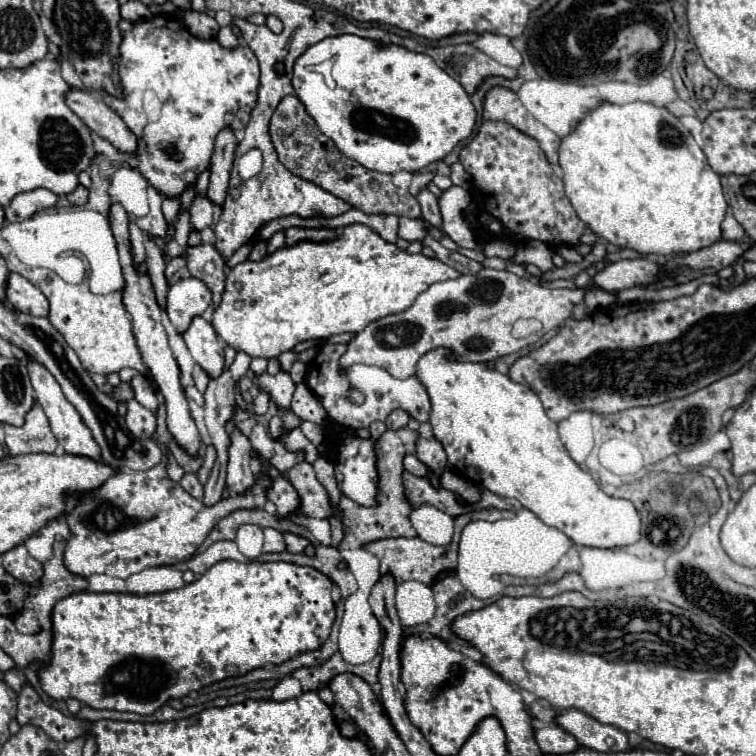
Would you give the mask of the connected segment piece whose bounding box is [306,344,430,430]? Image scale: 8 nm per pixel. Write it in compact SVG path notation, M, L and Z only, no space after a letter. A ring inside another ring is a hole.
M326 344L320 348L320 352L308 364L308 370L306 370L308 388L320 398L330 420L334 420L342 428L358 430L358 428L368 428L374 420L386 420L390 412L402 408L418 422L428 422L430 396L428 396L426 388L418 382L416 376L398 380L398 378L390 376L390 372L386 368L366 366L366 364L354 364L350 368L340 368L338 364L340 364L340 358L344 352L346 352L346 344ZM352 390L358 390L364 394L362 404L356 404L350 400Z

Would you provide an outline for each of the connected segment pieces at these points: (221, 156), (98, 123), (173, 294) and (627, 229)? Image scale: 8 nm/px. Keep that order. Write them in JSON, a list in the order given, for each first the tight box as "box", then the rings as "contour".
[{"box":[206,128,236,208],"contour":[[[226,128],[216,138],[214,154],[210,160],[210,184],[208,184],[208,194],[206,194],[210,202],[214,202],[218,208],[222,208],[222,202],[226,200],[230,170],[234,162],[234,150],[236,150],[234,132]]]},{"box":[66,88,136,154],"contour":[[[70,88],[66,92],[66,104],[74,114],[80,116],[80,120],[90,130],[110,140],[120,152],[124,154],[136,152],[136,136],[126,128],[122,118],[114,110],[110,110],[100,98],[92,96],[86,90]]]},{"box":[166,278,212,334],"contour":[[[184,278],[170,286],[166,300],[166,314],[178,334],[184,334],[196,316],[212,304],[212,294],[198,278]]]},{"box":[560,102,728,254],"contour":[[[632,102],[632,104],[624,104],[624,106],[600,104],[596,110],[592,110],[590,114],[584,116],[584,120],[578,124],[578,128],[574,132],[570,132],[566,138],[562,138],[562,144],[560,144],[560,168],[564,172],[566,196],[572,202],[578,218],[596,236],[604,238],[606,242],[610,242],[614,246],[630,248],[630,250],[636,250],[640,254],[688,254],[688,252],[696,252],[696,250],[700,250],[704,246],[710,246],[710,244],[722,240],[722,222],[724,222],[724,216],[726,216],[726,210],[728,210],[728,202],[724,198],[720,176],[710,168],[704,152],[694,142],[692,134],[666,108],[658,108],[658,106],[646,104],[646,102]]]}]

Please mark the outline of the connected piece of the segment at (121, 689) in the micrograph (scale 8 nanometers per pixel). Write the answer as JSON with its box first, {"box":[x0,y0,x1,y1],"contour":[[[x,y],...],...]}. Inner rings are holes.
{"box":[38,560,336,716],"contour":[[[222,560],[218,564],[214,564],[206,574],[202,574],[198,580],[194,580],[192,584],[186,584],[180,590],[170,590],[170,592],[160,592],[160,594],[96,594],[96,592],[74,592],[66,598],[62,598],[60,602],[56,602],[54,610],[52,610],[52,656],[50,662],[44,664],[44,668],[38,670],[38,680],[42,690],[46,692],[46,696],[50,696],[52,700],[68,700],[68,698],[76,698],[80,702],[84,702],[90,708],[98,708],[98,710],[120,710],[120,712],[136,712],[142,716],[154,714],[158,708],[162,708],[168,700],[174,698],[182,698],[192,690],[200,690],[202,686],[208,686],[212,682],[224,680],[224,678],[232,678],[232,676],[242,676],[254,668],[260,666],[276,666],[286,662],[288,658],[294,658],[302,652],[310,652],[316,650],[318,646],[322,646],[322,642],[326,642],[336,610],[334,610],[334,602],[330,598],[330,586],[332,582],[316,572],[310,566],[296,566],[296,564],[288,564],[288,562],[234,562],[234,560]]]}

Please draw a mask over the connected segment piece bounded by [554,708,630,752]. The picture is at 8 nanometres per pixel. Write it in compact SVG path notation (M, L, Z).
M574 708L564 710L554 718L554 722L560 728L564 728L568 734L572 734L578 740L578 744L584 748L598 752L622 752L630 748L624 730L602 724L580 710Z

